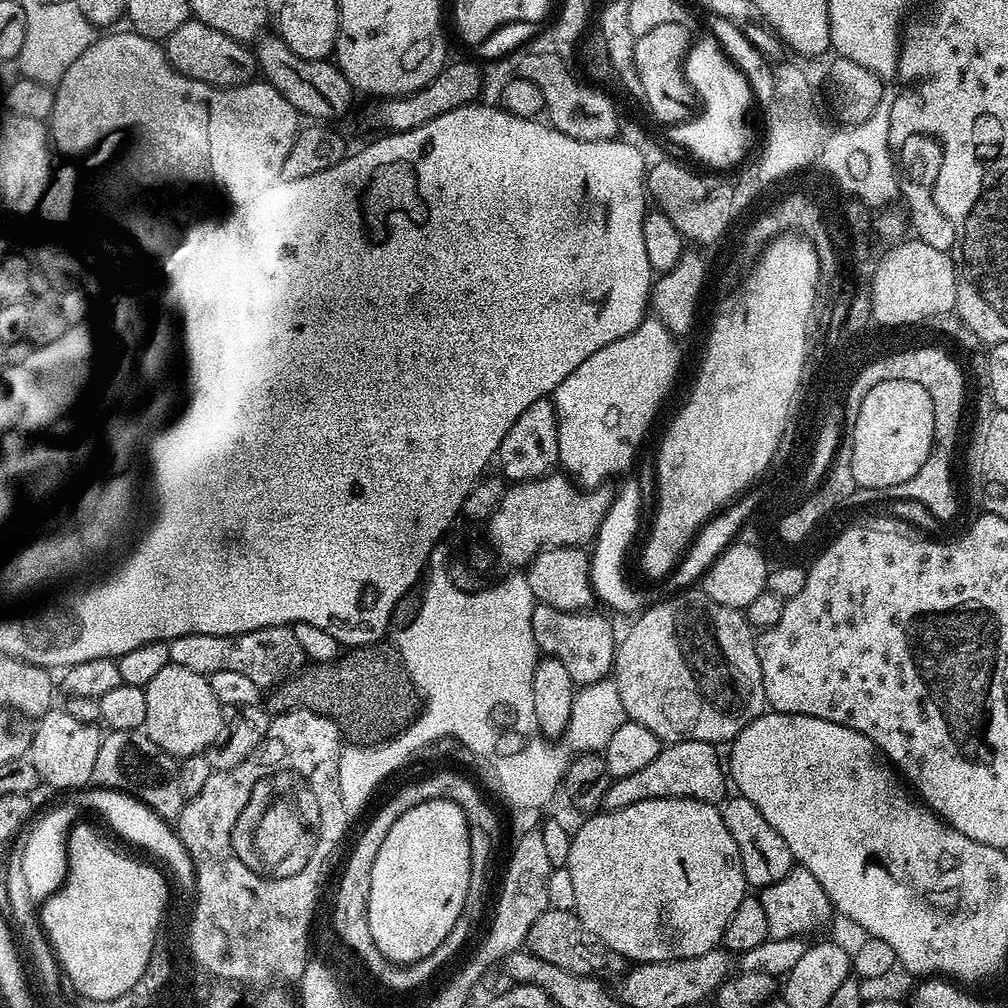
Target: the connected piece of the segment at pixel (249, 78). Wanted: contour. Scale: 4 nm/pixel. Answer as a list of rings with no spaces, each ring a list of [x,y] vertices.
[[[189,18],[170,34],[166,41],[168,60],[184,76],[193,76],[207,84],[235,86],[250,84],[257,79],[258,61],[256,53],[247,43],[236,40],[222,30],[211,28],[201,20]]]

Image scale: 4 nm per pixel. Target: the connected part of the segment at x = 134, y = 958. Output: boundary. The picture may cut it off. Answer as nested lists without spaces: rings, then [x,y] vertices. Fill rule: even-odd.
[[[83,822],[77,823],[72,831],[68,833],[68,874],[64,877],[64,885],[43,901],[40,912],[40,920],[44,923],[43,935],[47,941],[56,941],[59,956],[64,956],[63,975],[67,983],[76,987],[75,995],[88,1000],[93,1000],[97,1005],[106,1002],[108,999],[116,999],[126,995],[135,989],[136,983],[143,977],[147,967],[147,948],[152,944],[152,916],[158,916],[158,904],[160,904],[160,886],[152,884],[152,876],[144,876],[144,868],[138,868],[136,859],[132,856],[123,856],[120,852],[115,852],[98,833],[92,832],[92,828]]]

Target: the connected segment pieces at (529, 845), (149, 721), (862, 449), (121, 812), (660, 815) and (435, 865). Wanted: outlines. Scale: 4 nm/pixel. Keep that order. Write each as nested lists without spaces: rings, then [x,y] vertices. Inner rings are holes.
[[[539,829],[526,833],[516,844],[502,878],[502,886],[494,908],[492,924],[486,944],[472,952],[469,960],[489,969],[495,967],[509,954],[519,951],[527,941],[530,926],[547,912],[550,901],[550,878],[554,865],[548,857],[542,833]]]
[[[169,662],[164,673],[153,680],[147,688],[146,722],[144,728],[149,740],[161,748],[167,756],[187,758],[207,753],[208,747],[225,735],[225,709],[214,698],[212,681],[202,674],[194,674],[194,670],[186,670],[182,666]]]
[[[914,381],[879,382],[863,393],[855,409],[857,421],[851,440],[854,448],[854,482],[857,488],[890,487],[913,478],[927,456],[934,438],[934,402]]]
[[[89,787],[87,790],[76,790],[71,793],[71,807],[76,810],[85,808],[88,812],[97,812],[118,835],[124,840],[129,840],[132,844],[137,844],[140,848],[145,848],[145,853],[159,853],[160,856],[167,857],[171,861],[172,868],[179,873],[180,880],[184,885],[192,885],[196,881],[196,872],[192,868],[192,860],[188,857],[188,851],[176,835],[173,825],[169,821],[163,820],[158,814],[154,814],[152,809],[147,808],[141,800],[135,800],[133,796],[128,796],[125,792],[114,792],[111,788]]]
[[[665,798],[662,800],[643,800],[634,802],[634,806],[626,806],[617,812],[597,811],[587,817],[588,821],[575,830],[571,837],[569,856],[566,861],[568,880],[572,883],[571,907],[576,917],[584,924],[584,929],[599,938],[611,952],[622,954],[628,962],[667,962],[670,960],[685,960],[701,956],[717,947],[723,941],[724,931],[738,906],[744,901],[750,885],[744,877],[742,862],[738,854],[738,846],[726,830],[721,809],[716,804],[708,804],[705,800],[681,800],[679,798]]]
[[[453,801],[422,802],[402,814],[390,827],[386,840],[378,850],[370,872],[369,926],[378,950],[395,964],[410,965],[426,958],[450,933],[464,909],[468,893],[472,854],[470,827],[464,812]]]

